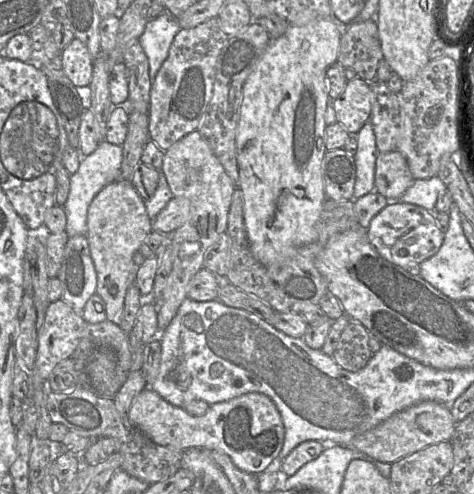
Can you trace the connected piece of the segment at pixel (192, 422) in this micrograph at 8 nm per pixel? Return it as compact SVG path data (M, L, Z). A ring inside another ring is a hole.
M147 386L132 403L128 418L136 428L158 445L177 451L190 448L221 451L227 454L240 470L254 475L264 472L279 455L285 438L283 421L276 405L268 396L257 392L213 404L203 416L192 416L183 408L170 404ZM255 459L260 459L259 466L254 465Z

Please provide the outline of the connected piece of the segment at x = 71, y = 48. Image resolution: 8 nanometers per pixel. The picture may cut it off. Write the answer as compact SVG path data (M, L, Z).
M76 38L61 52L62 70L75 87L90 84L93 61L85 44Z

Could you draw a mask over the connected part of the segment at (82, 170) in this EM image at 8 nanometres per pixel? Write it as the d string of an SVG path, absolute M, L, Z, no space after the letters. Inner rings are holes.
M102 141L93 153L82 157L78 170L70 175L70 190L63 206L67 219L65 232L68 237L86 236L87 213L92 200L105 186L122 179L122 146Z

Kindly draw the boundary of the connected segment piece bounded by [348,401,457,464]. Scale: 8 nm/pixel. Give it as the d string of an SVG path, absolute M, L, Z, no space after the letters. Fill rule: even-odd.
M422 401L359 435L348 446L377 461L392 464L430 445L451 441L456 424L449 406L434 401Z

